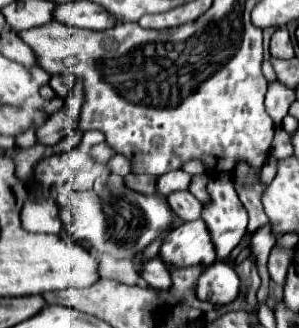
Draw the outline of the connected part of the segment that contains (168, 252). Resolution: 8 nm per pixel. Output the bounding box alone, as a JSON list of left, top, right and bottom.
[160,219,216,267]

